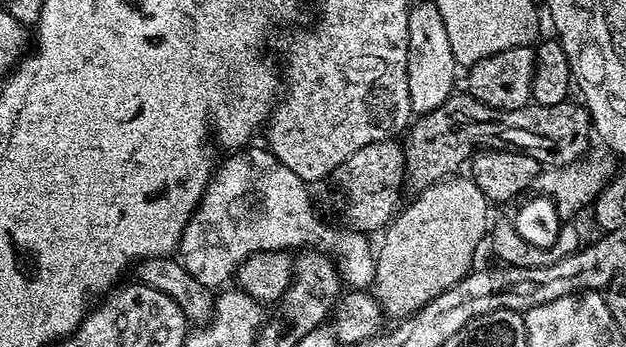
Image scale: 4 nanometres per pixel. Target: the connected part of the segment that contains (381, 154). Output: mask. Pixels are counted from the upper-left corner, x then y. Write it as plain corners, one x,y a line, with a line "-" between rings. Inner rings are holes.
396,138
384,139
383,141
375,141
371,145
363,145
363,149
355,149
355,153
351,153
351,157
347,157
347,161
343,161
337,168
334,169
332,176
332,182
337,182
337,187
341,190
341,195
345,198
345,219
350,228
354,231
364,231
366,233
372,233
372,231
380,232
382,229
389,226
393,222
399,208
402,206
403,198
401,199
401,187
403,191
403,184
405,183
405,148

